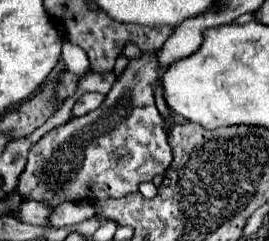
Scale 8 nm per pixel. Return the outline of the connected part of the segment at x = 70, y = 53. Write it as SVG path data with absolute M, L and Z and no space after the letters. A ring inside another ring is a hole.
M58 28L60 36L62 36L62 60L66 64L66 68L78 76L84 74L84 68L88 68L88 56L80 46L74 46L68 38L66 38L66 30Z

